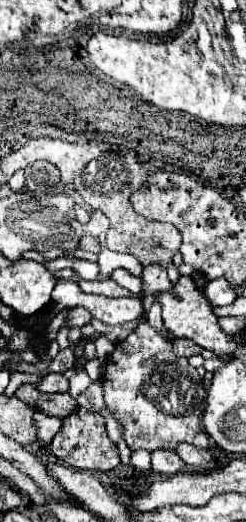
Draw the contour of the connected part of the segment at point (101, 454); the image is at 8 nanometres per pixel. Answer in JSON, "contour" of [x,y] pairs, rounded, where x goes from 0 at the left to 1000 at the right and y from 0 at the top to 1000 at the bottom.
{"contour":[[[317,787],[285,791],[260,803],[252,822],[211,841],[203,860],[260,887],[276,887],[293,895],[325,895],[325,898],[407,898],[415,902],[415,898],[455,898],[488,887],[480,860],[431,833],[423,799],[398,791],[317,791]]]}

